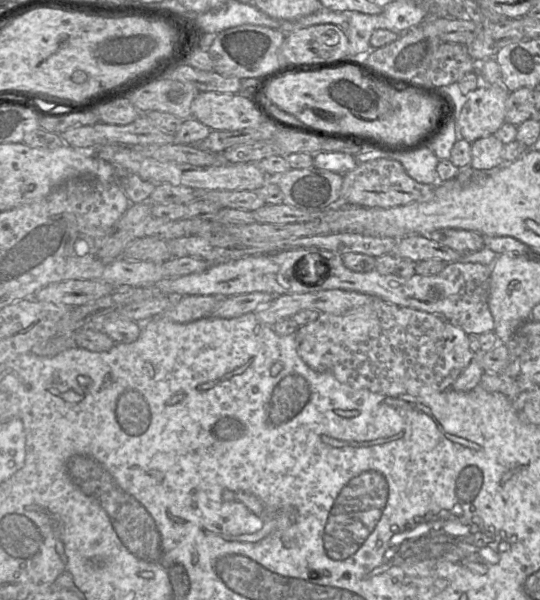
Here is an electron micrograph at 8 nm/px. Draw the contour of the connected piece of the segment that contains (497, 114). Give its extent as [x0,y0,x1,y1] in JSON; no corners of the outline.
[457,84,509,143]

